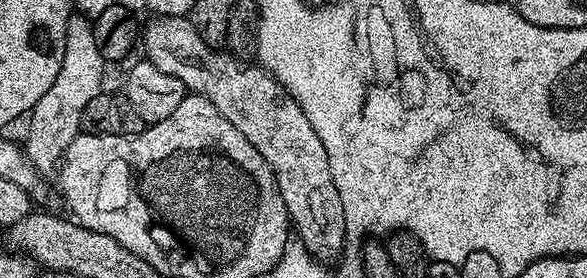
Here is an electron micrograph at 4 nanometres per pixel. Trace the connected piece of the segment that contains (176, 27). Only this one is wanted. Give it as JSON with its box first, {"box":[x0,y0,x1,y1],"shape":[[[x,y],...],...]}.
{"box":[141,16,347,262],"shape":[[[160,16],[152,21],[141,32],[141,48],[147,51],[145,58],[157,66],[157,70],[173,74],[188,93],[213,102],[213,106],[257,146],[257,154],[275,171],[287,217],[292,222],[294,235],[299,235],[296,236],[298,243],[304,244],[308,254],[320,262],[338,261],[347,239],[345,210],[329,170],[329,154],[325,154],[317,130],[313,130],[309,118],[305,118],[305,110],[301,110],[299,103],[266,68],[255,62],[236,60],[230,52],[207,44],[187,16]]]}

